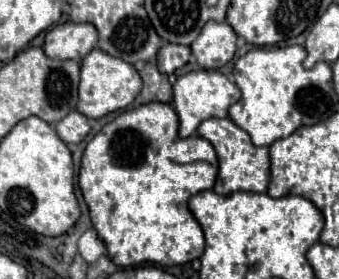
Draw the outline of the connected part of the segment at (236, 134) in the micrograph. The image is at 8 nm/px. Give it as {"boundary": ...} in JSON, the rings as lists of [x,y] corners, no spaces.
{"boundary":[[[229,117],[223,119],[207,119],[199,125],[199,135],[205,137],[217,151],[219,157],[219,175],[217,183],[213,187],[219,195],[229,195],[235,191],[255,191],[265,193],[269,185],[269,147],[255,147],[251,143],[251,137],[237,127]]]}

